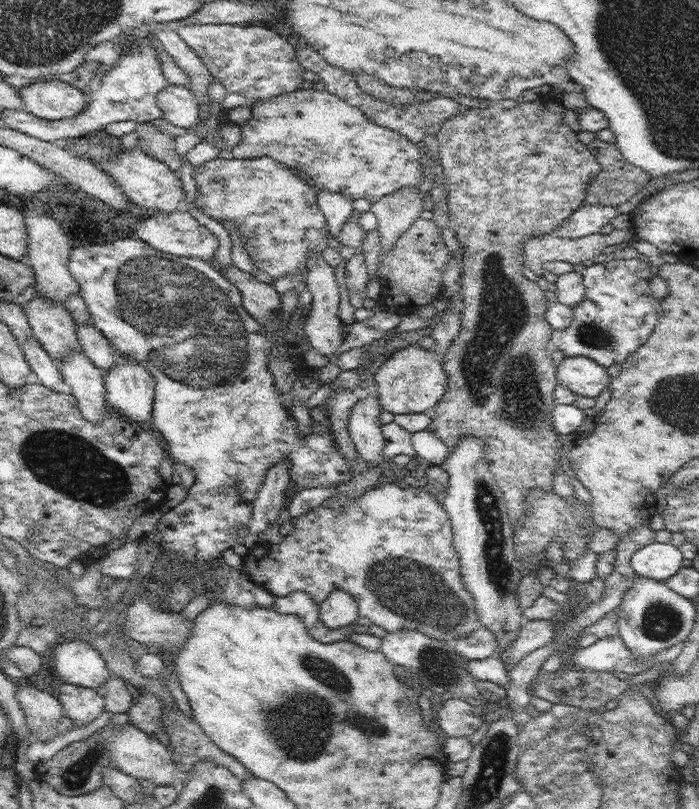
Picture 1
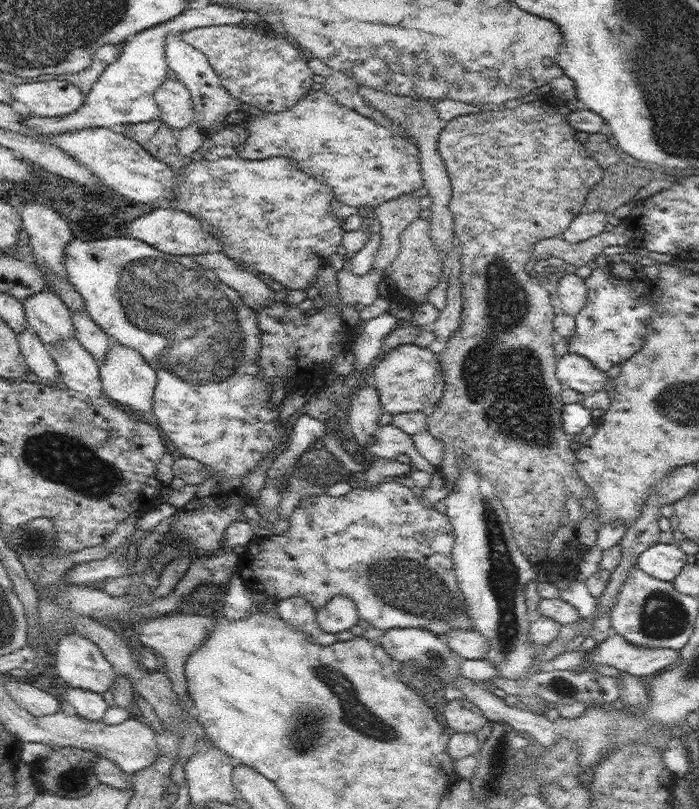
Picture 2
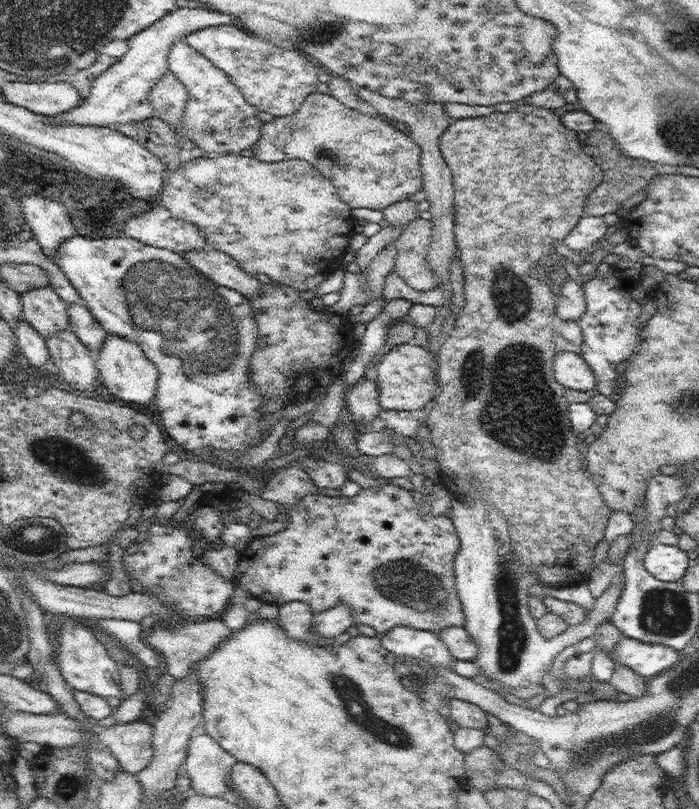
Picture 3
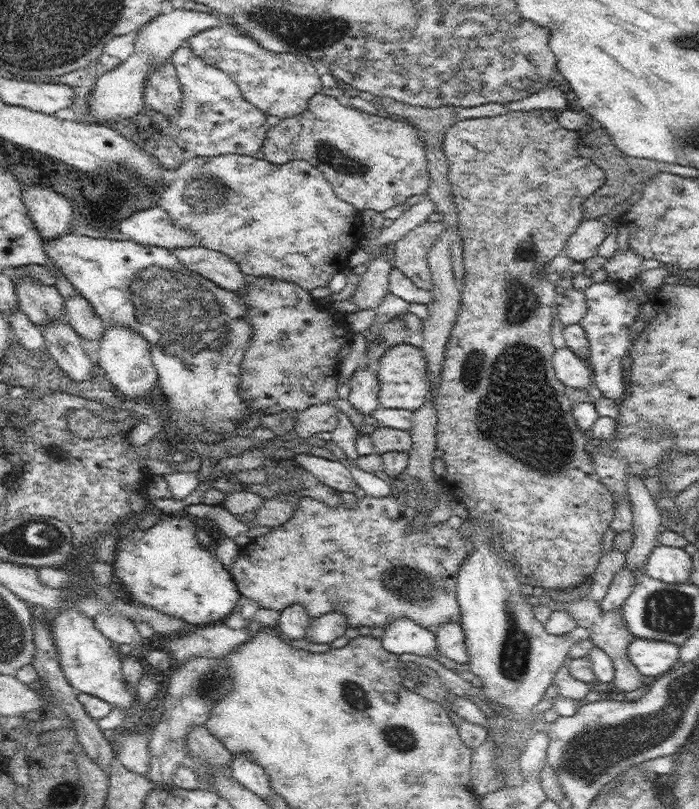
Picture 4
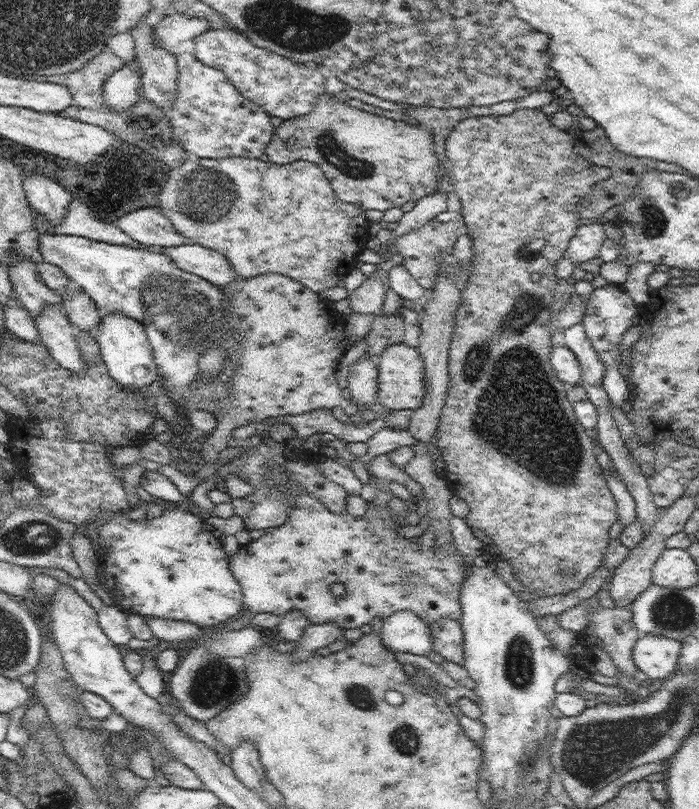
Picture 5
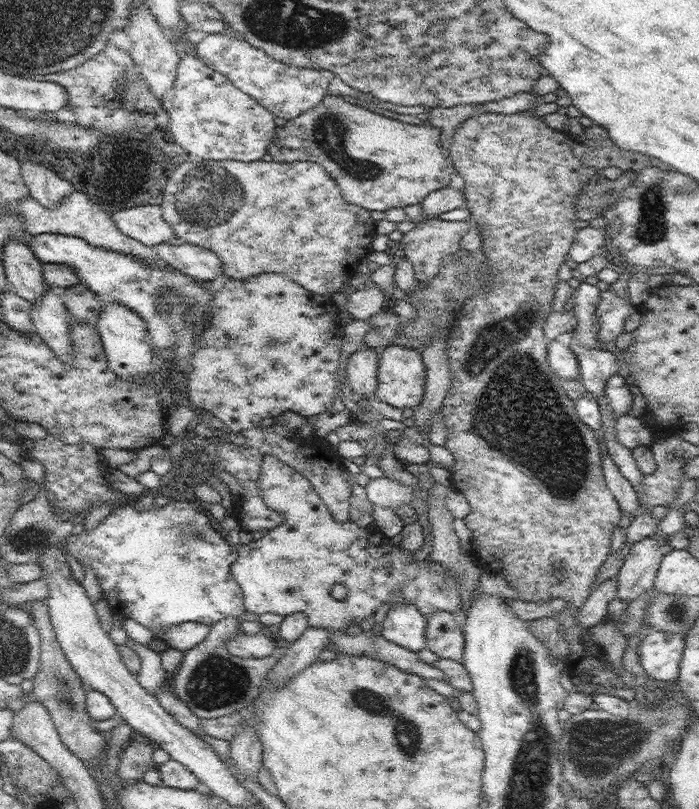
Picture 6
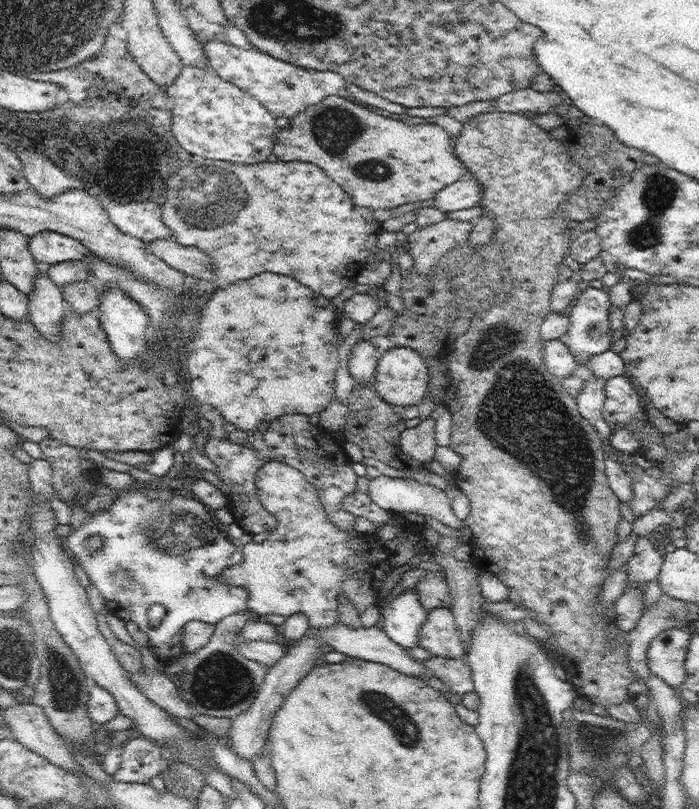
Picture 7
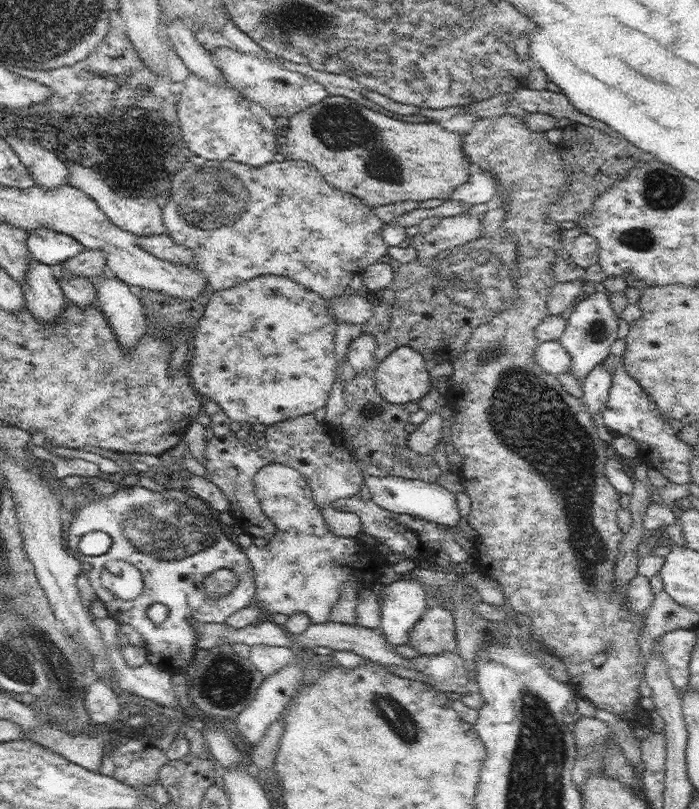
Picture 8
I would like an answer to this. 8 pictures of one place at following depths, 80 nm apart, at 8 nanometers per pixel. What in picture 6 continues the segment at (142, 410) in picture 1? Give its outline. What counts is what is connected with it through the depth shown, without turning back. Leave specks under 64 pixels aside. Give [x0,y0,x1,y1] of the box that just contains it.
[95,303,156,382]

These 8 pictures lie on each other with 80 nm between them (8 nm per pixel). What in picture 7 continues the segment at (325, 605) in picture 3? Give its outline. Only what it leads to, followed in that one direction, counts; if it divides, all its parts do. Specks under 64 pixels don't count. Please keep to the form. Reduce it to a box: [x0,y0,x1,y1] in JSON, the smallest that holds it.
[220,460,452,630]

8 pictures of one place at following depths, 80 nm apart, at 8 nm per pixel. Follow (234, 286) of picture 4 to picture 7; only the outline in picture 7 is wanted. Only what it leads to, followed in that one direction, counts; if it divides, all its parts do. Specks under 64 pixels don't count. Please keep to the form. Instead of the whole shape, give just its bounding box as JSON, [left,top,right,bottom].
[146,236,214,278]

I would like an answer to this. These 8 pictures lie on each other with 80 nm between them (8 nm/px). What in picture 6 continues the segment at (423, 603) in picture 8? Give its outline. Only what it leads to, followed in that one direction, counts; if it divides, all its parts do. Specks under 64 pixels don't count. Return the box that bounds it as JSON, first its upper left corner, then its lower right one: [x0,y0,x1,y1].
[380,603,427,652]

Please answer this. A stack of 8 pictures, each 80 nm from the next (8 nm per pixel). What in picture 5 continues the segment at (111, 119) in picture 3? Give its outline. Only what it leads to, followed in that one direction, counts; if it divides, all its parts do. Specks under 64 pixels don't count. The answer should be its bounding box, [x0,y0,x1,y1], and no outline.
[103,12,211,112]

